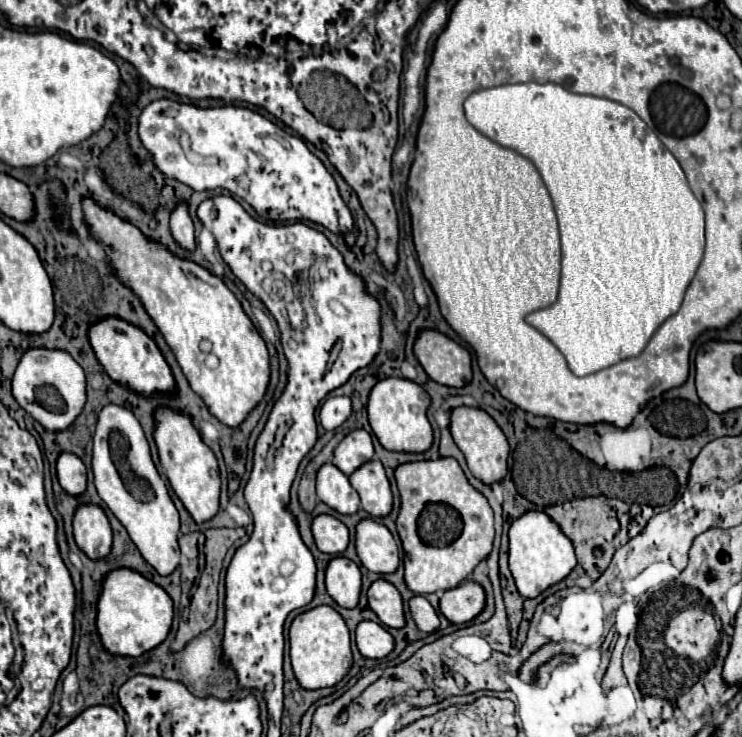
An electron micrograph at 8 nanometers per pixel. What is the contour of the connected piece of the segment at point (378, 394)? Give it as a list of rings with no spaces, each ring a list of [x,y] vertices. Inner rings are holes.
[[[393,376],[379,380],[369,392],[367,414],[369,424],[381,446],[397,452],[425,452],[433,442],[433,430],[427,420],[427,406],[429,406],[429,394],[419,384],[407,378],[393,378]]]

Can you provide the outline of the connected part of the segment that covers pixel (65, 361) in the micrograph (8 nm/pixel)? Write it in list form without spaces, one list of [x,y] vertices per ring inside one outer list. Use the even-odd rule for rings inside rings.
[[[29,348],[15,370],[13,396],[19,406],[47,430],[59,432],[73,424],[85,404],[85,372],[65,350]]]

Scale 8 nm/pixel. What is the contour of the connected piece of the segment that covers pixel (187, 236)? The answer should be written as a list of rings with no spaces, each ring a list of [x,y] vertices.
[[[181,200],[173,212],[171,212],[171,234],[173,238],[185,248],[193,250],[195,248],[195,234],[193,234],[193,220],[189,216],[189,206],[185,200]]]

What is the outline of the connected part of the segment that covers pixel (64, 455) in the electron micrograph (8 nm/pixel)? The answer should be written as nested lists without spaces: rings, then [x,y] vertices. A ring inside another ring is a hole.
[[[61,452],[57,458],[57,480],[65,492],[81,494],[87,486],[87,470],[81,458],[73,452]]]

